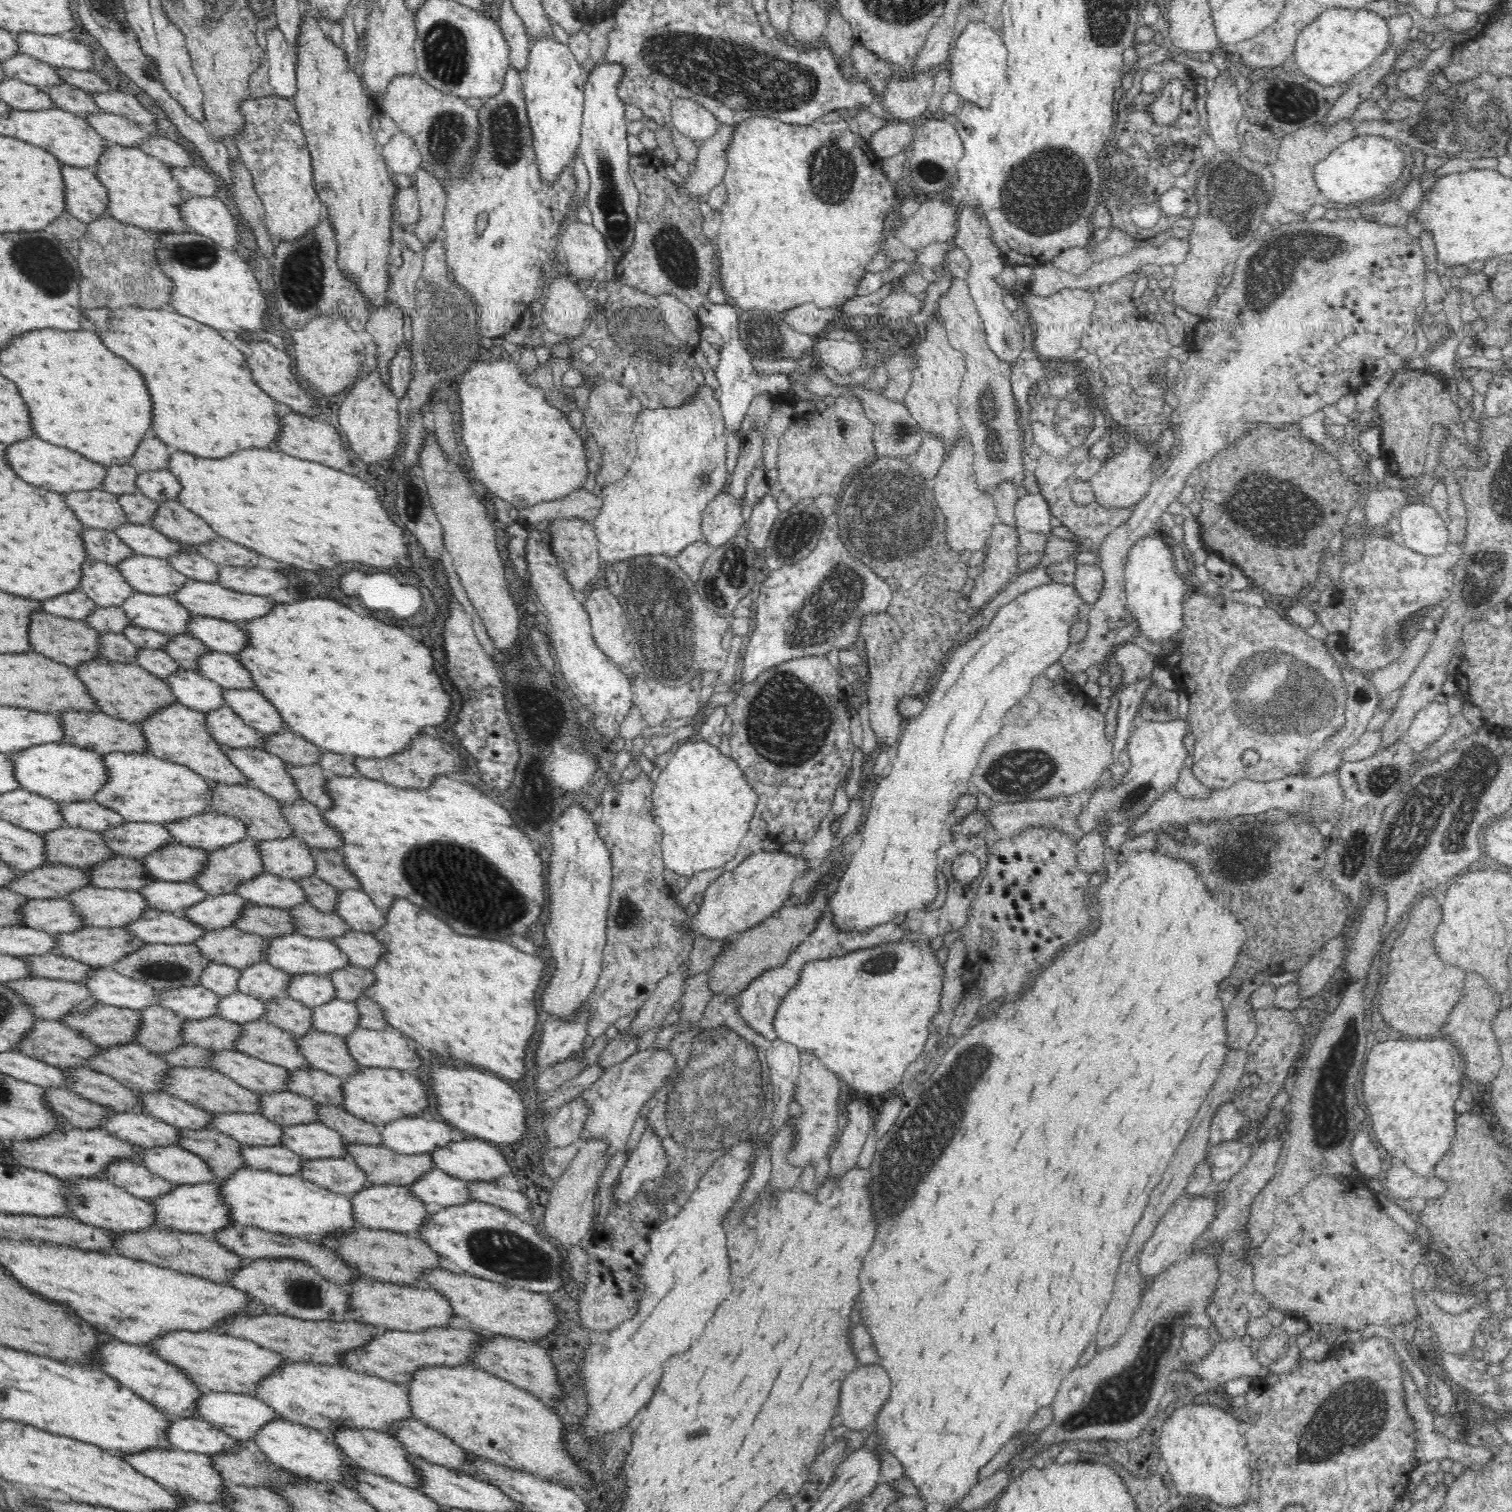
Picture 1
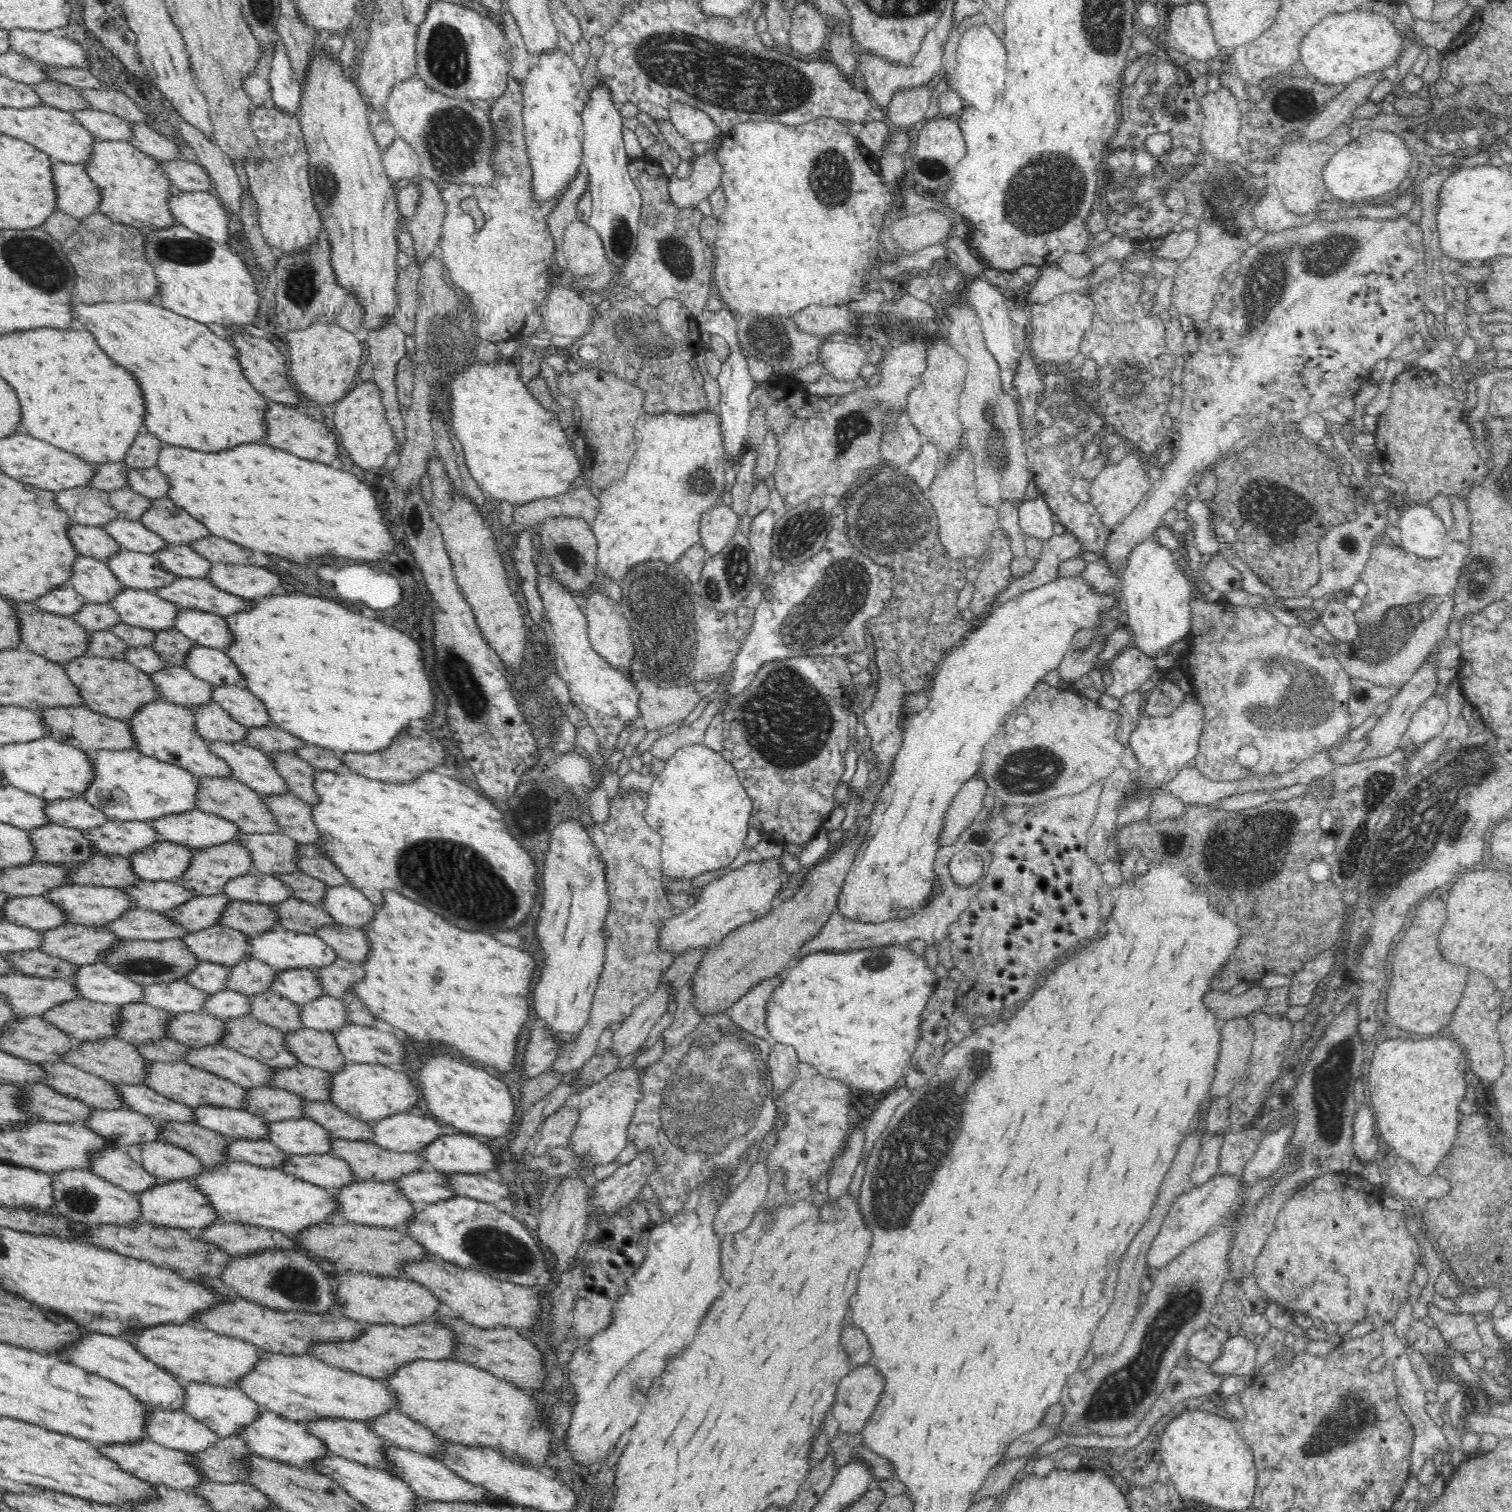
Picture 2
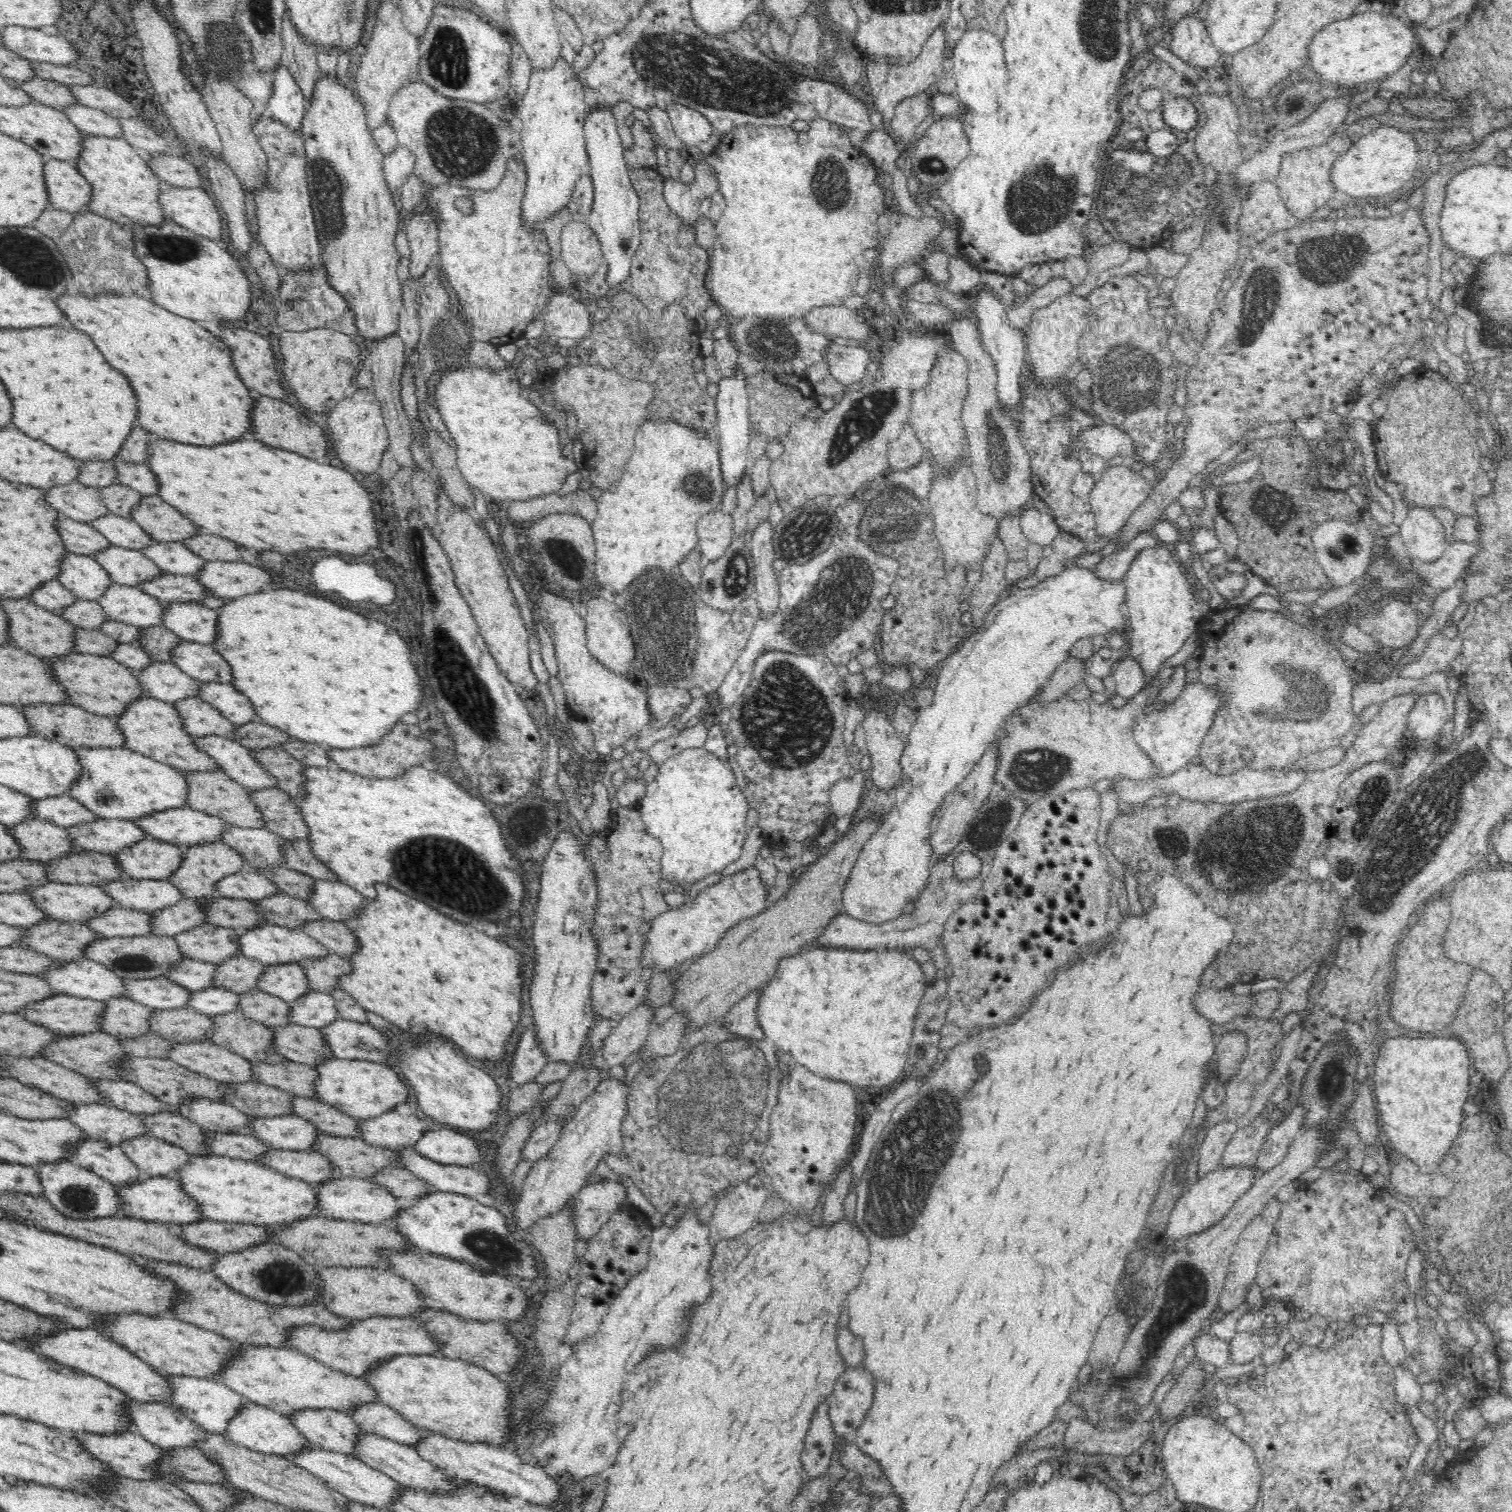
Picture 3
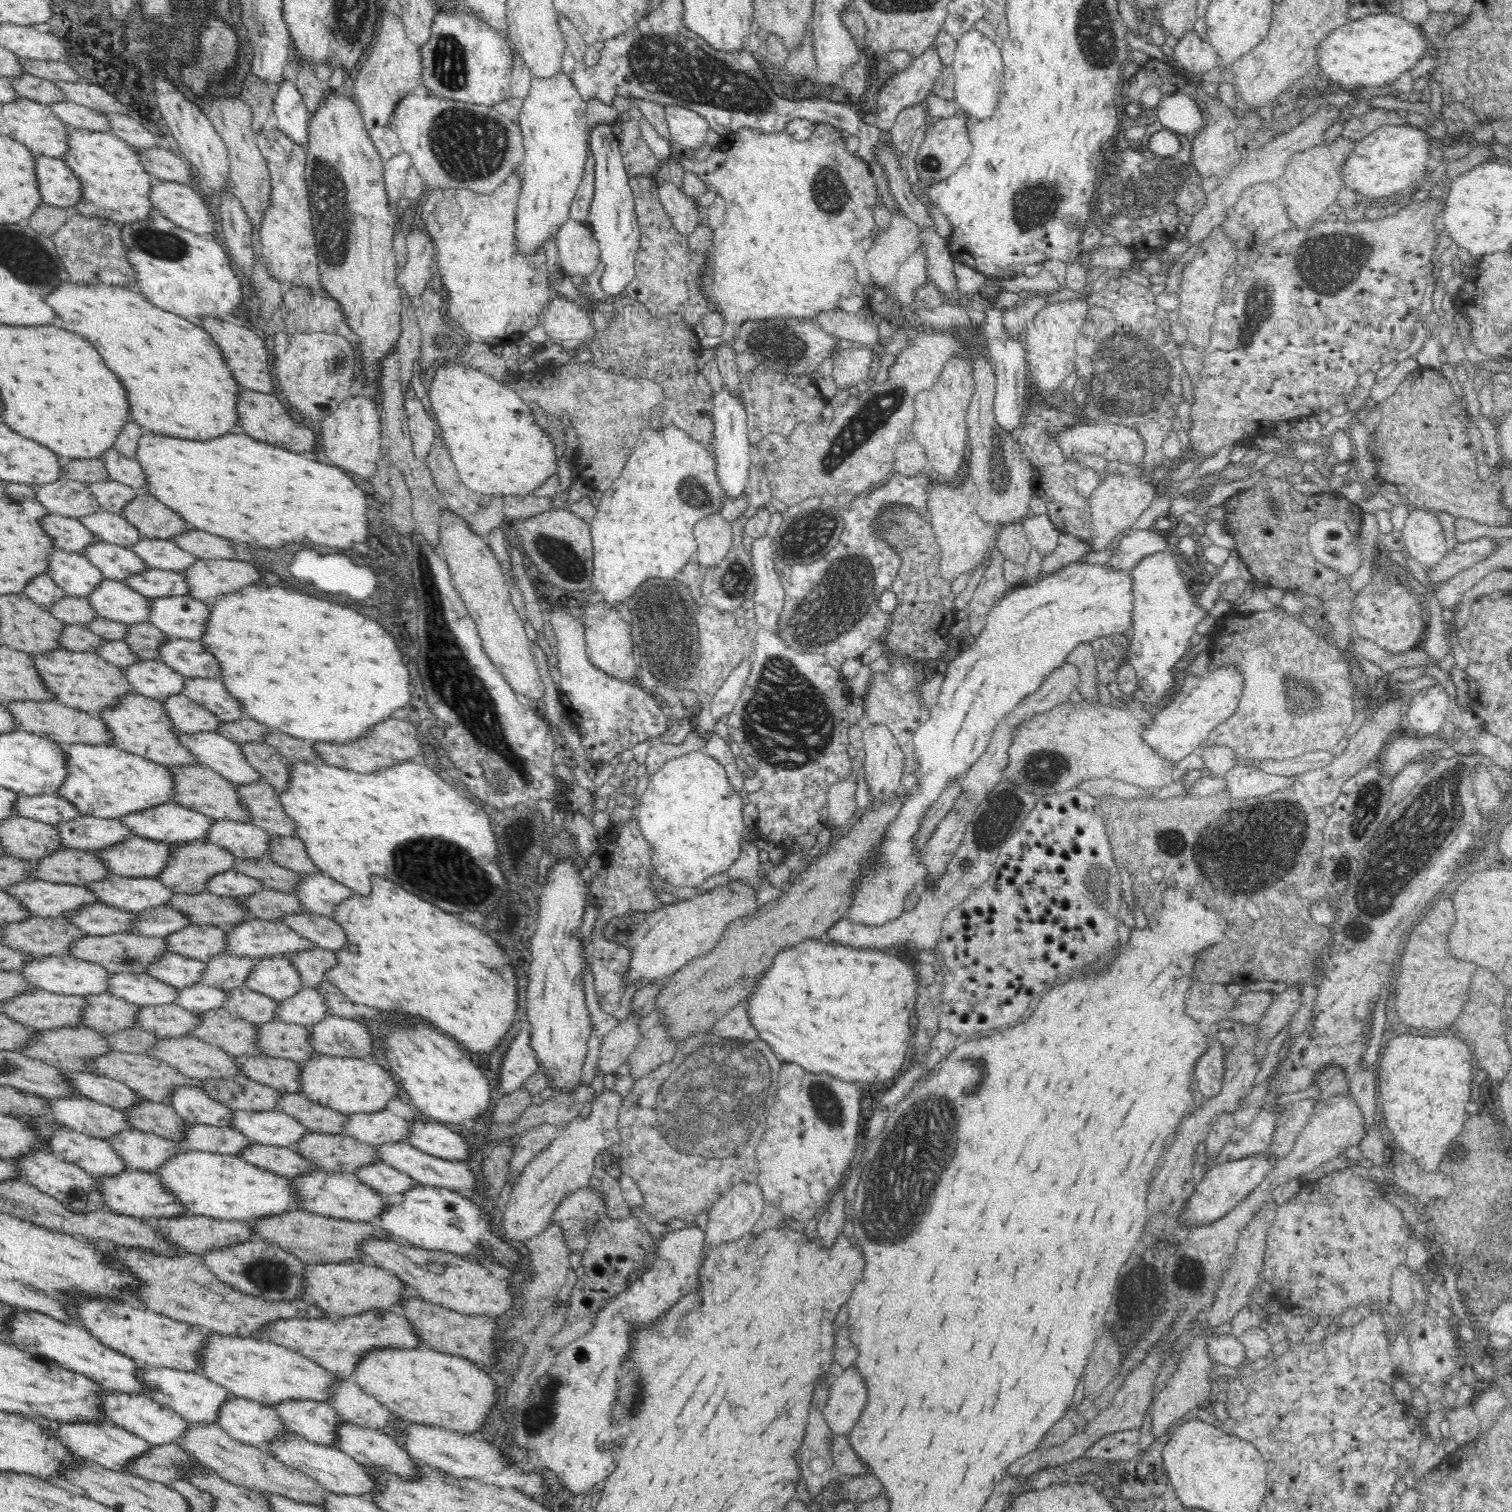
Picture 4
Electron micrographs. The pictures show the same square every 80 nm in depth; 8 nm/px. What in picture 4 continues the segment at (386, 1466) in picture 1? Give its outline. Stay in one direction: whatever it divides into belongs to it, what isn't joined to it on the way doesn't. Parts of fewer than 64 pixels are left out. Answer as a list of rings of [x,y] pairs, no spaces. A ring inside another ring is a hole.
[[[288,1398],[271,1405],[286,1431],[324,1446],[334,1444],[334,1431],[341,1422],[334,1408],[317,1400]]]

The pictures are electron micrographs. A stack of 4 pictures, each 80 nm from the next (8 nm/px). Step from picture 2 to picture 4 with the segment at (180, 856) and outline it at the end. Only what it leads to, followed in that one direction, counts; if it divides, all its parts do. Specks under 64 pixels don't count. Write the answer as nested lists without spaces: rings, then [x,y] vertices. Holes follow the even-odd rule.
[[[136,835],[116,842],[108,848],[96,850],[110,874],[133,878],[155,879],[162,871],[172,852],[172,844],[153,841]]]

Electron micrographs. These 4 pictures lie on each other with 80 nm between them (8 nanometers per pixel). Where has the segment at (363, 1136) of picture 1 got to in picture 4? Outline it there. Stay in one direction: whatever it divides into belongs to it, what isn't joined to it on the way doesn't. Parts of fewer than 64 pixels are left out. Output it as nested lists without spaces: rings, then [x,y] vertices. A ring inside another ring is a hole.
[[[280,1091],[276,1110],[300,1121],[306,1130],[322,1134],[341,1134],[344,1130],[346,1115],[311,1101],[302,1092]]]

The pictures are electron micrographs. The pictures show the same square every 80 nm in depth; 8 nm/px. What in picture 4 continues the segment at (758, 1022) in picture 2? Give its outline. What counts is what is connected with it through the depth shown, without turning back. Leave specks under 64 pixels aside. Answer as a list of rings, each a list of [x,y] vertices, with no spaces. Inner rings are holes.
[[[746,1000],[739,1002],[714,1024],[712,1027],[714,1034],[718,1035],[719,1038],[742,1039],[746,1042],[752,1042],[758,1034],[754,1032],[746,1012]]]

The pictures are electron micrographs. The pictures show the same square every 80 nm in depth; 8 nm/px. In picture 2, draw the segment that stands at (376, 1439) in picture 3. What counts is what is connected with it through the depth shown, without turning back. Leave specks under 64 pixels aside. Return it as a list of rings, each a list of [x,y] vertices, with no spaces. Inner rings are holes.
[[[384,1445],[382,1455],[384,1455],[384,1461],[386,1461],[386,1470],[402,1479],[417,1498],[450,1502],[491,1502],[499,1500],[485,1489],[460,1478],[457,1471],[453,1471],[436,1458],[392,1445]]]

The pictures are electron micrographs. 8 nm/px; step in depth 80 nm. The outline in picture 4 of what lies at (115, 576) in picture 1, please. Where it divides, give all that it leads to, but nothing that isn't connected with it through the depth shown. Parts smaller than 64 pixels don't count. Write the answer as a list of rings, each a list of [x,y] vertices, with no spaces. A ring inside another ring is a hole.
[[[55,548],[48,554],[47,574],[66,595],[84,597],[104,578],[84,555]]]

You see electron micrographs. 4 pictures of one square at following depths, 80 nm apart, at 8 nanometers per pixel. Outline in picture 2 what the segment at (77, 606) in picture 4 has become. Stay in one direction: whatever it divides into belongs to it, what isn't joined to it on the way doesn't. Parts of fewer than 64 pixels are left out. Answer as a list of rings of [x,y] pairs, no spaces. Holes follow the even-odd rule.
[[[84,602],[78,608],[78,612],[74,612],[71,616],[78,625],[89,631],[110,631],[110,626],[121,622],[118,613],[108,603]]]

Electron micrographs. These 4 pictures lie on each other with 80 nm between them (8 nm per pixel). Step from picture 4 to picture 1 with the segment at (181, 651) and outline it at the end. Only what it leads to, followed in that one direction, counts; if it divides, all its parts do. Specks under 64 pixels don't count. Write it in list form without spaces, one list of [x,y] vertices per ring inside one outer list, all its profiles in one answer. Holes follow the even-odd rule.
[[[206,650],[198,656],[196,663],[198,674],[216,682],[223,689],[254,688],[250,672],[238,661],[236,655]]]

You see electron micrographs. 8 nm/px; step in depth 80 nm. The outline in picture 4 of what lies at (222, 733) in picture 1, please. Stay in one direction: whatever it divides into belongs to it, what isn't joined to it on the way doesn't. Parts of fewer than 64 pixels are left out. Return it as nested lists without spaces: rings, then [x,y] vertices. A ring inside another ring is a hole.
[[[172,694],[160,698],[164,713],[170,717],[170,723],[176,731],[182,733],[215,732],[220,720],[208,709],[190,700],[186,695]]]

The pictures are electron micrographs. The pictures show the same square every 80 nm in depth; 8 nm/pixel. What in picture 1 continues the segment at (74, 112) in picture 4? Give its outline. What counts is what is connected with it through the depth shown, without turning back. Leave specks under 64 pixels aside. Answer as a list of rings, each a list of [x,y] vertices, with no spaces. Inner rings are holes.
[[[104,111],[90,112],[82,115],[86,123],[109,143],[136,147],[140,140],[148,138],[149,133],[155,133],[150,126],[142,126],[122,114],[110,114]]]

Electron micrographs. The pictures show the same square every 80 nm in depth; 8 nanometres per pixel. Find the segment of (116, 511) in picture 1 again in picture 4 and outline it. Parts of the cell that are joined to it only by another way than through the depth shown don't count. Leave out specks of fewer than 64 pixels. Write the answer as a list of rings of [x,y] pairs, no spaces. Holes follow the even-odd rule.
[[[64,476],[56,482],[33,486],[36,499],[48,512],[80,519],[84,514],[101,510],[98,501],[92,497],[85,483],[73,481]]]

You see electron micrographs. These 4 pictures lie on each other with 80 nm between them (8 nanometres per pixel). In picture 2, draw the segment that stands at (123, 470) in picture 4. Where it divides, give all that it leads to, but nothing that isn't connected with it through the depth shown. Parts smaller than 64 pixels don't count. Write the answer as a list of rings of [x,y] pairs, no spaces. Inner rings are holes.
[[[156,467],[152,468],[126,468],[126,484],[134,492],[146,498],[166,497],[168,492],[168,479]]]

